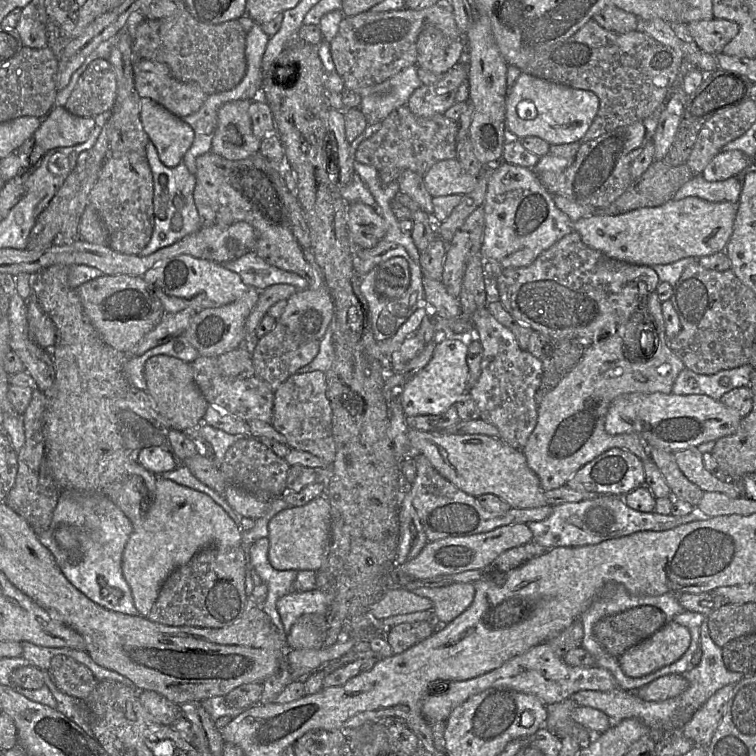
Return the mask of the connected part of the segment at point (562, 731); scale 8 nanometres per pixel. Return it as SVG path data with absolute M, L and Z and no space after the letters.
M570 698L548 705L544 727L558 738L572 737L580 748L585 748L592 742L593 733L573 720L572 713L577 706L578 704Z

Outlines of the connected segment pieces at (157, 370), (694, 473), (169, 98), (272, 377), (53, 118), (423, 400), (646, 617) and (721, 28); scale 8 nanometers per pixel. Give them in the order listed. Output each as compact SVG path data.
M158 355L149 358L144 366L146 392L154 400L159 413L171 429L179 431L194 428L200 424L208 407L207 400L194 381L190 364L177 358Z
M698 447L676 451L674 457L686 478L702 491L724 493L730 498L740 497L732 481L721 481L705 468L703 454Z
M136 59L132 68L140 98L150 98L180 118L197 112L208 96L196 82L176 79L164 63Z
M277 321L273 329L257 340L252 348L252 362L255 376L267 382L275 391L296 371L308 365L318 354L320 340L305 339L291 332L288 328Z
M55 105L34 133L34 144L45 151L80 144L88 139L94 125L93 117L77 116L65 106Z
M447 338L437 344L431 360L399 390L399 402L405 416L442 414L468 392L466 338Z
M640 606L600 619L593 627L593 635L610 655L619 658L666 622L665 614L658 608Z
M716 18L690 22L687 27L697 46L714 56L723 52L725 45L739 32L736 22Z

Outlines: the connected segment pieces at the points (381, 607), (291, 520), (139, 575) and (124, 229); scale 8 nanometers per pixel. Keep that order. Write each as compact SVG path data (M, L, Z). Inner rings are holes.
M392 587L372 606L371 614L383 620L390 616L431 610L430 599L420 597L404 587Z
M325 495L299 507L288 507L268 524L268 559L277 570L318 570L326 556L331 537L332 508Z
M160 475L156 481L154 501L143 496L140 505L141 519L131 521L133 532L123 552L122 572L139 615L147 617L162 584L176 568L186 564L207 546L239 547L242 535L228 513L210 496Z
M127 152L119 157L108 156L89 193L88 204L95 209L107 229L109 247L120 253L139 255L151 239L155 217L153 176L146 155Z

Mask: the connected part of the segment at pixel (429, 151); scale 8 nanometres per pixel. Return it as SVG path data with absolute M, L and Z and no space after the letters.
M407 105L393 110L381 123L380 129L362 141L355 160L375 167L384 185L396 181L406 170L424 176L437 162L456 158L456 122L443 114L421 117L413 114Z

